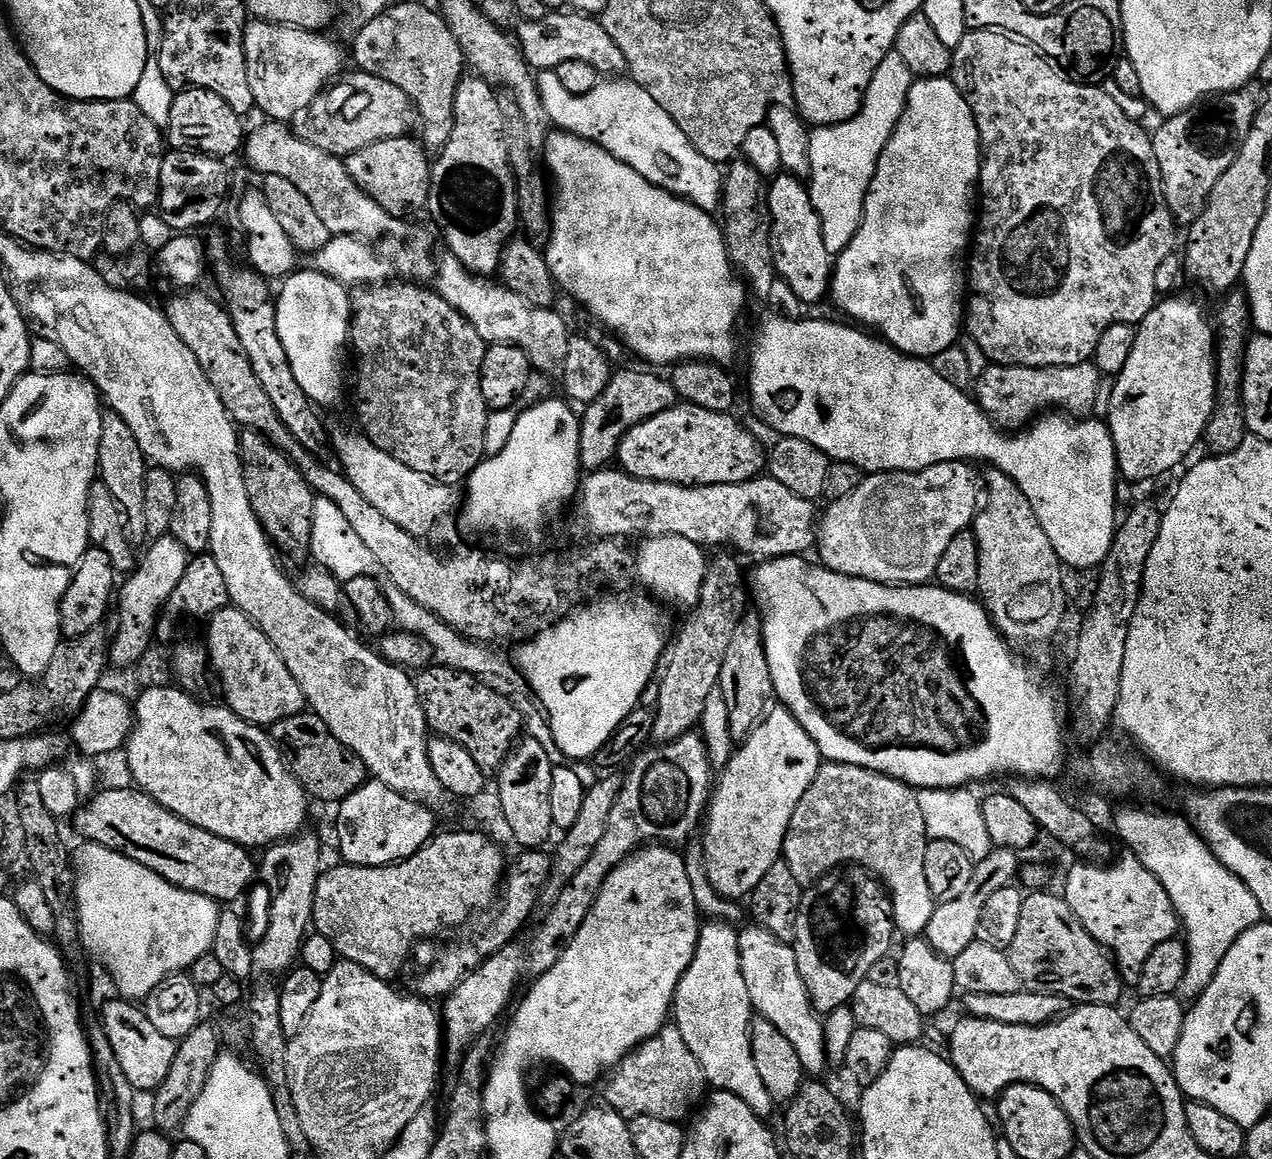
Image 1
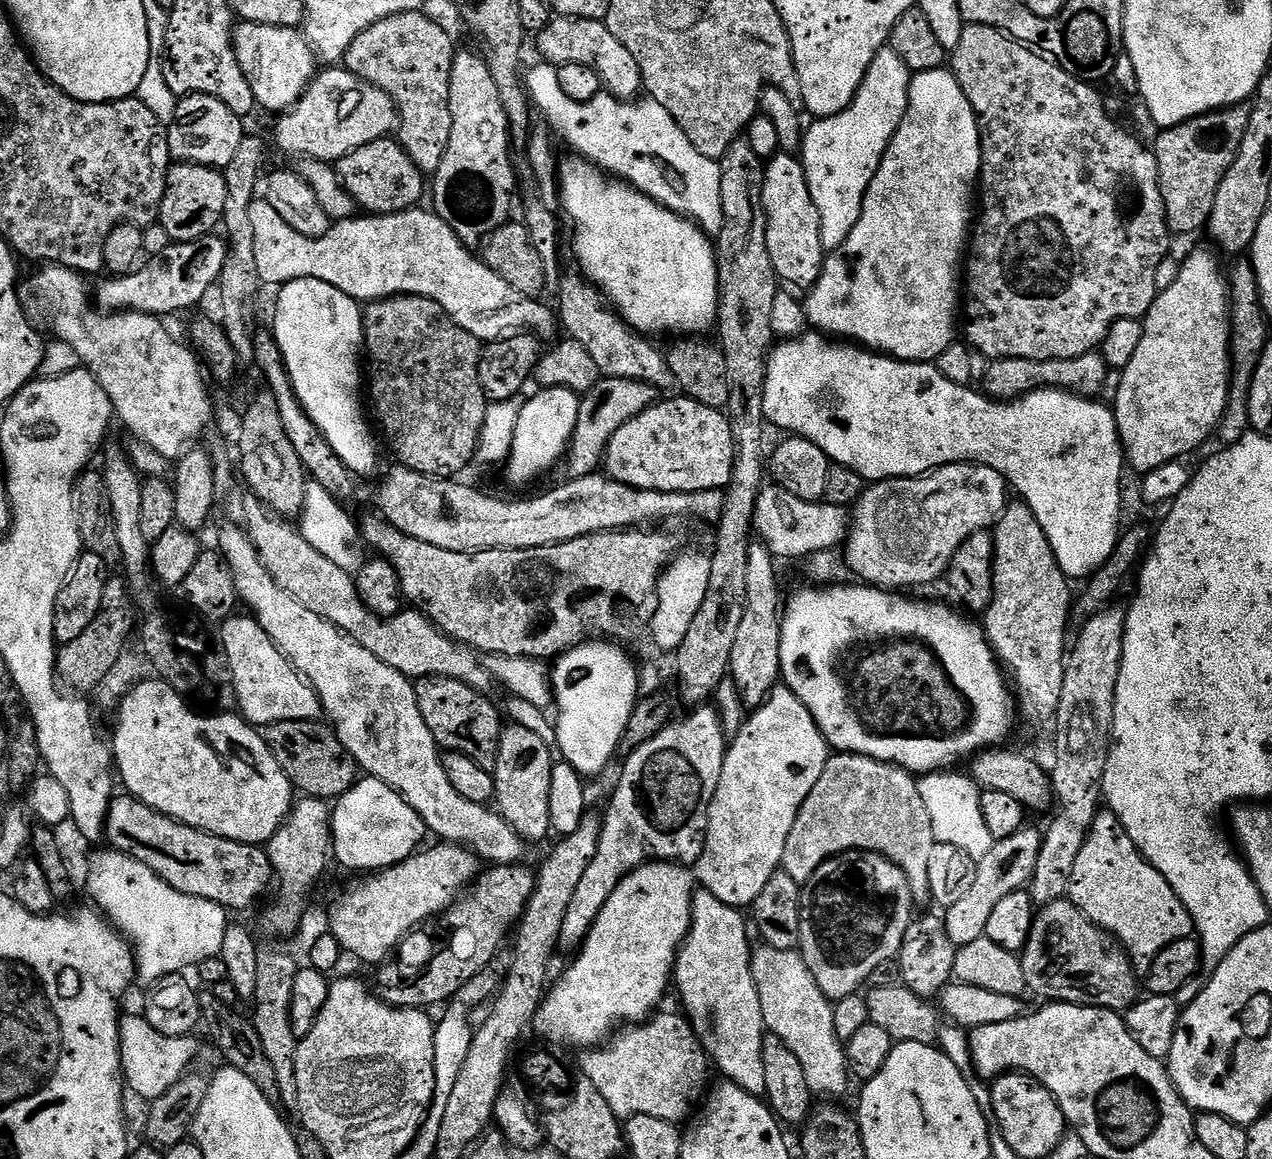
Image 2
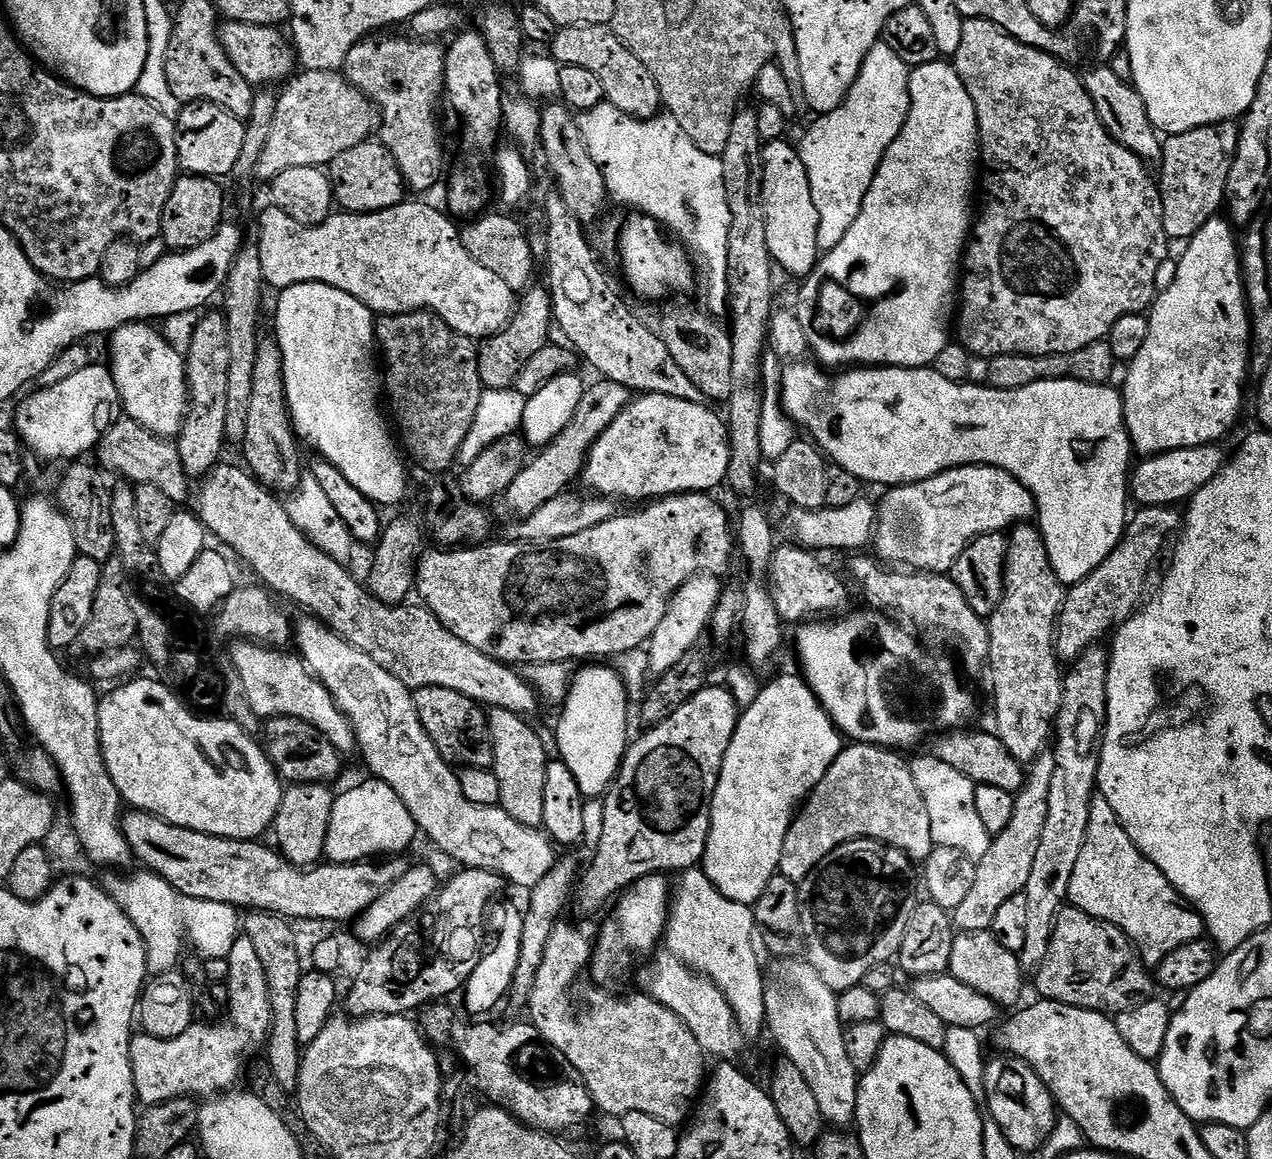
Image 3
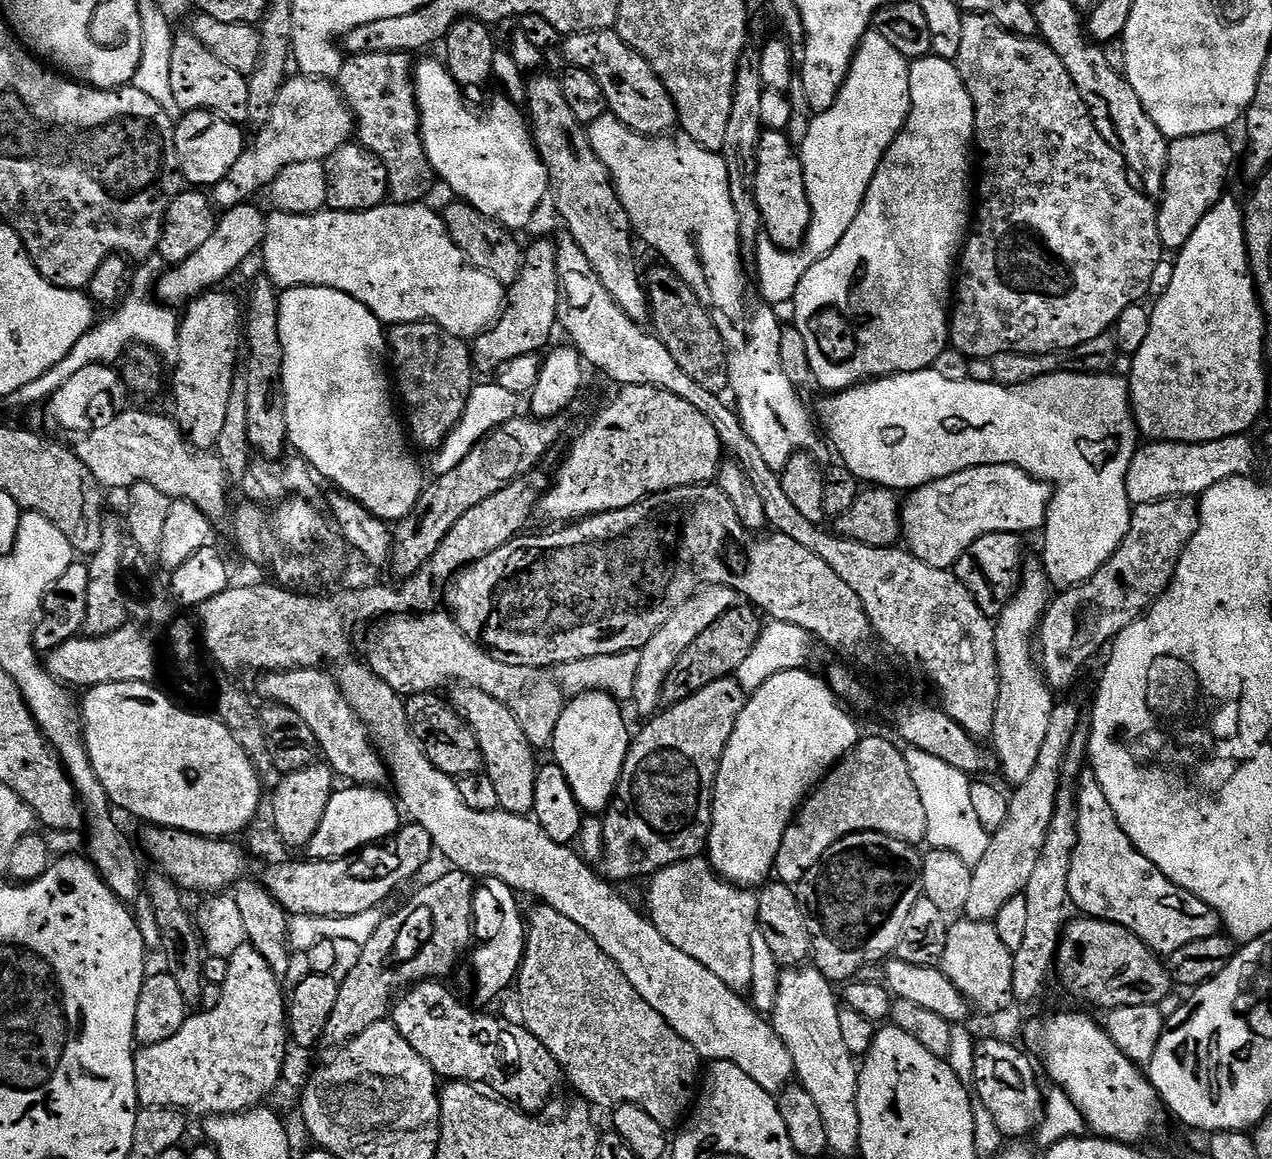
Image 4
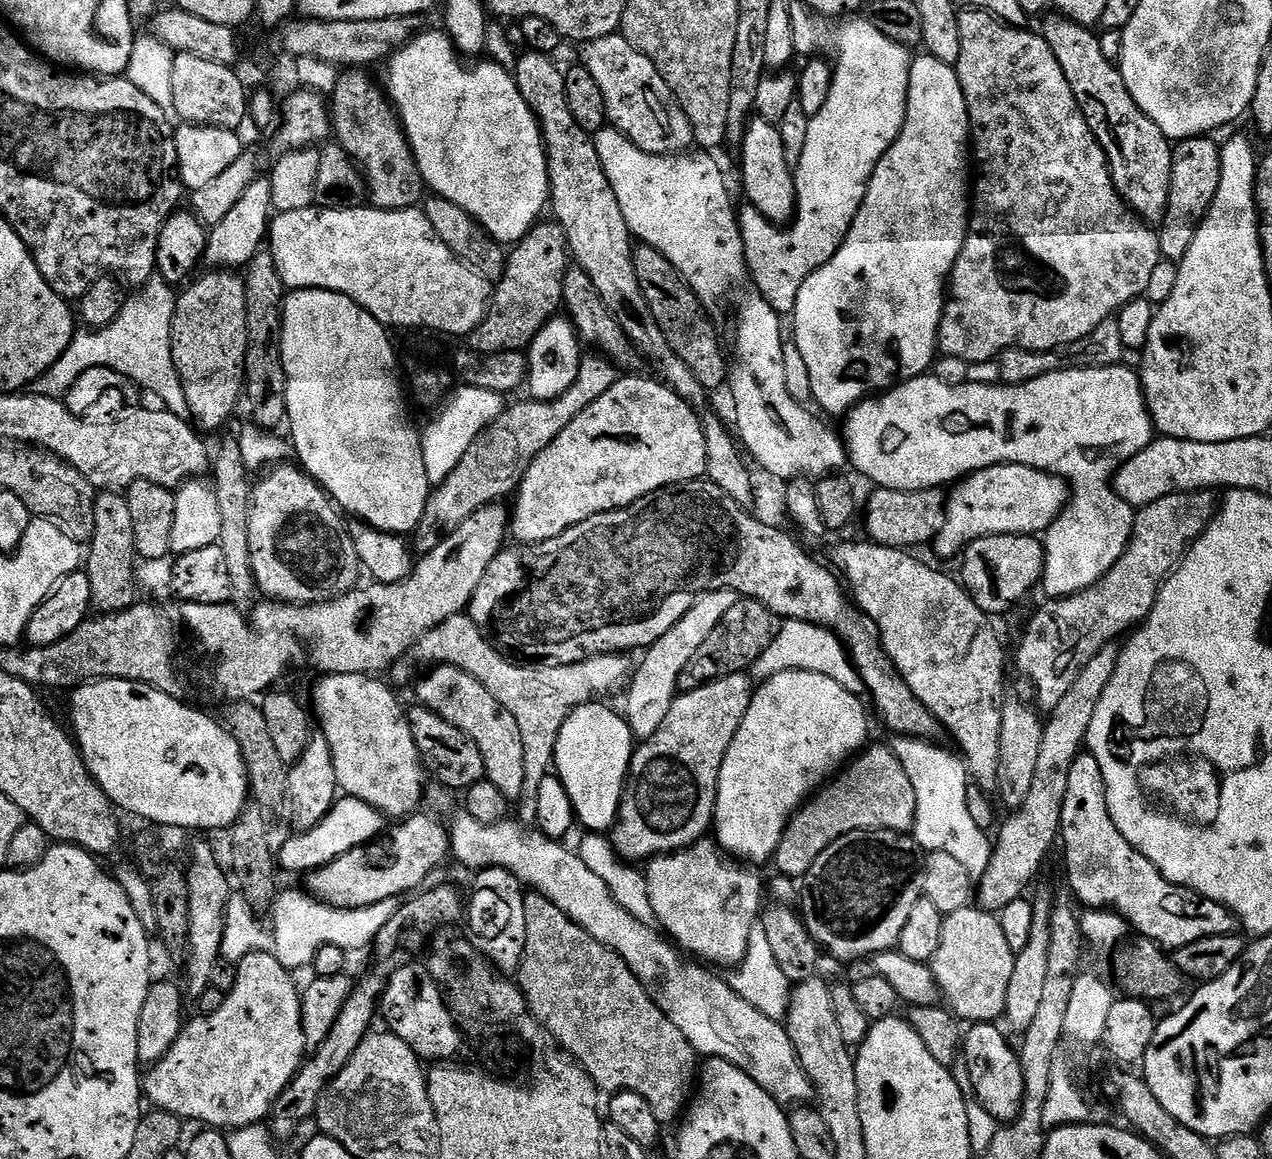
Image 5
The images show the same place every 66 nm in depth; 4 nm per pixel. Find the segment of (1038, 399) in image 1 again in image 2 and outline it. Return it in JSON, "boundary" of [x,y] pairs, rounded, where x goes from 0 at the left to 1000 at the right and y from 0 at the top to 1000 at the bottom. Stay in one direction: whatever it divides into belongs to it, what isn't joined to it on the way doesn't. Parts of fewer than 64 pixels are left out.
{"boundary":[[[864,303],[855,304],[847,309],[832,309],[831,311],[807,311],[807,309],[791,309],[781,311],[772,325],[773,337],[784,347],[798,345],[815,335],[836,335],[846,339],[847,342],[864,343],[868,330],[871,328],[873,318]]]}

